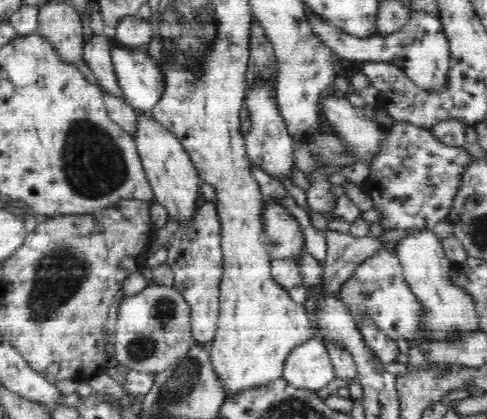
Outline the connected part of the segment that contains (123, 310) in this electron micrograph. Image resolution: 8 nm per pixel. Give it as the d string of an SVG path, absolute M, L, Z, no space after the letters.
M151 283L132 296L124 296L118 306L115 324L114 356L130 370L158 373L168 369L194 346L190 305L181 291Z

